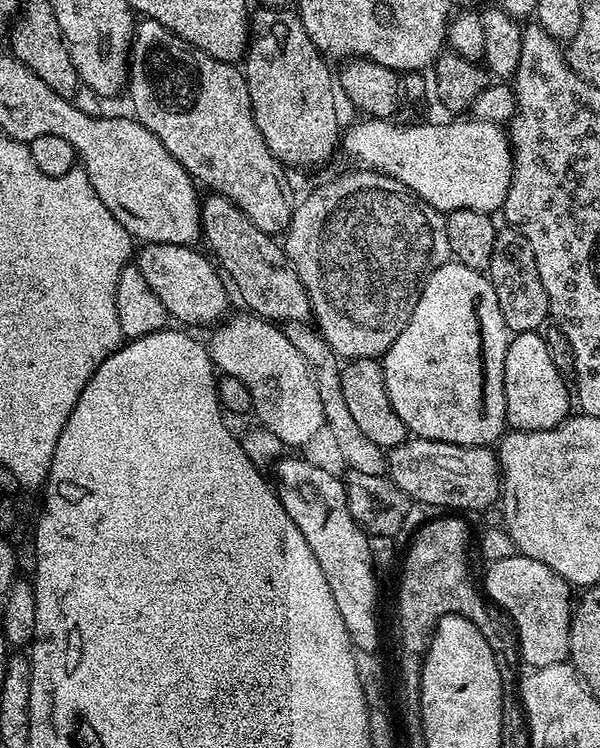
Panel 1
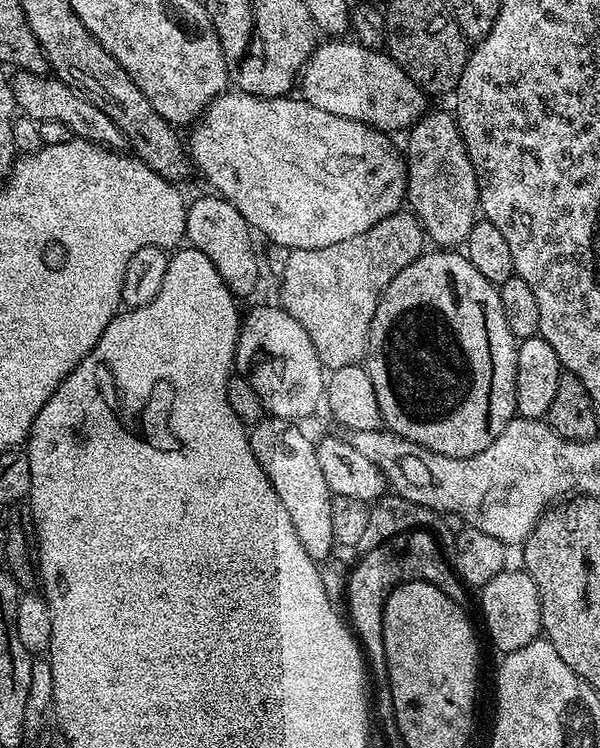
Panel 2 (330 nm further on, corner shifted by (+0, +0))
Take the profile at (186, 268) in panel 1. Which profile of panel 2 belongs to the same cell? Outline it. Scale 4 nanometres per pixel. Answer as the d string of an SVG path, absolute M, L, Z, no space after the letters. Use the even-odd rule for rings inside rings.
M260 304L243 313L236 339L234 368L248 379L250 386L254 386L254 394L262 398L262 406L268 416L304 422L307 416L315 414L316 407L321 407L326 369L314 350L314 342L310 342L310 334L306 334L302 325L294 322L283 307L275 307Z

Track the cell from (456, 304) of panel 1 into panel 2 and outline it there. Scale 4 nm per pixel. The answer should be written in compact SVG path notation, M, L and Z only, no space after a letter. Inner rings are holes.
M456 250L425 251L410 266L403 268L386 286L382 298L376 307L372 319L372 329L368 335L368 355L366 367L370 374L370 382L374 382L374 394L378 394L378 406L382 410L385 425L402 438L410 442L418 442L438 454L446 454L450 458L462 458L470 454L478 454L502 434L502 430L517 415L516 411L516 350L518 341L510 326L506 326L506 314L502 314L502 302L497 285L491 284L469 262L467 255Z

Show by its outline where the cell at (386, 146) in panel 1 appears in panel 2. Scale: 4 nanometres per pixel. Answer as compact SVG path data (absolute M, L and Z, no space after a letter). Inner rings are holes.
M226 90L200 113L195 123L191 125L192 133L186 136L186 148L190 153L191 163L208 179L208 184L212 187L209 189L232 203L241 212L249 227L265 236L265 241L291 249L321 248L334 246L334 242L346 242L346 238L354 238L354 234L362 234L370 230L370 226L382 222L382 218L401 211L408 190L408 170L405 157L401 153L400 156L396 153L395 146L388 141L391 139L369 124L354 122L338 114L329 114L327 110L318 110L318 106L310 106L310 102L306 102L303 98L292 99L291 95L262 98L239 90Z

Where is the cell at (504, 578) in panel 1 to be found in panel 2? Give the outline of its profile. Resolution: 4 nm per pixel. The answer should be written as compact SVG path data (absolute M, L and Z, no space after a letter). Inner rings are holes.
M519 567L511 568L494 574L494 578L490 578L490 582L486 582L478 592L480 612L484 615L484 628L500 654L522 650L522 646L534 642L542 632L538 586L528 572Z

